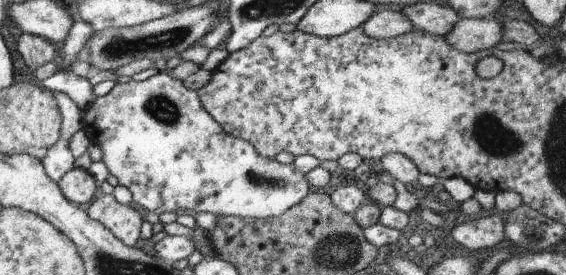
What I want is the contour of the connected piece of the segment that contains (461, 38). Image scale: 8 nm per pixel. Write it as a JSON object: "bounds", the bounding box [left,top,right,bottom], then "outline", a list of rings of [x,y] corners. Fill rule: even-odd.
{"bounds":[443,17,502,54],"outline":[[[459,17],[443,37],[453,49],[470,54],[495,47],[501,34],[502,25],[495,19]]]}

